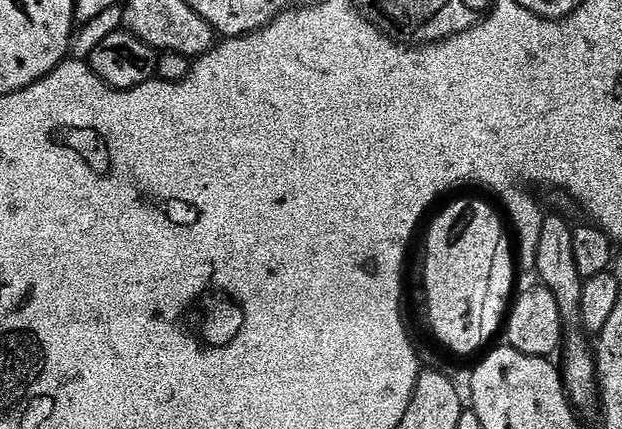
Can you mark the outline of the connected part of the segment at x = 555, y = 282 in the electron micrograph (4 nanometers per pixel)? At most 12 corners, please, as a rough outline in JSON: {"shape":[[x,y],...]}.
{"shape":[[542,219],[534,269],[560,309],[560,372],[578,410],[600,401],[597,358],[581,330],[583,278],[573,226]]}

